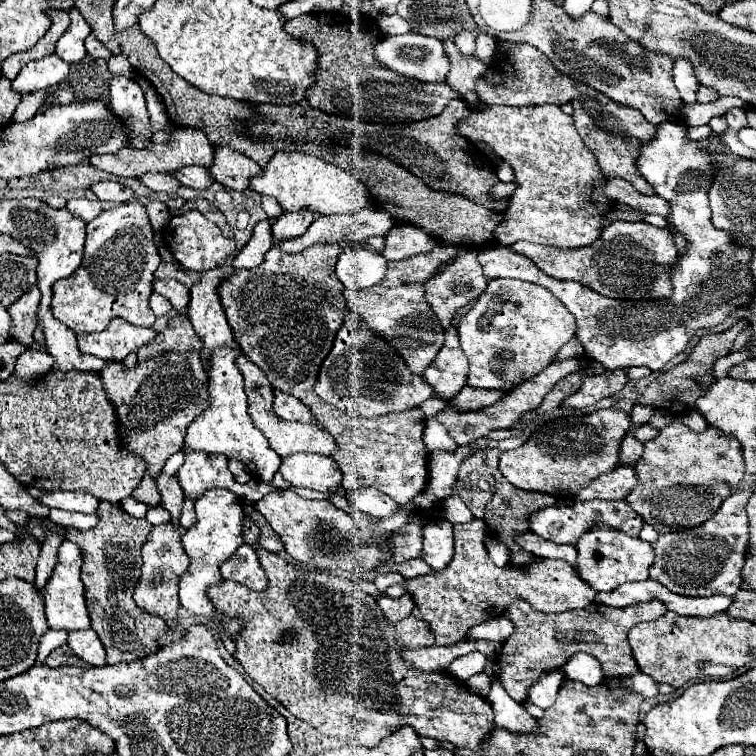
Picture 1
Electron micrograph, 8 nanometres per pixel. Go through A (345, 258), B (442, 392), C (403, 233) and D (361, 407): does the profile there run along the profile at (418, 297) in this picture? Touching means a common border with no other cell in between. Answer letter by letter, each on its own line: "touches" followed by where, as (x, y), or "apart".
A: touches (363, 288)
B: touches (436, 353)
C: apart
D: touches (387, 343)

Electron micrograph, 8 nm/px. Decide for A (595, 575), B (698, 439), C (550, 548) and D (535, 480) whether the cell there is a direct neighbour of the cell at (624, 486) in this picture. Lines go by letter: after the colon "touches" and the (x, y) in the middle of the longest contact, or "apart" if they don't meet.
A: apart
B: touches (636, 483)
C: apart
D: touches (594, 479)

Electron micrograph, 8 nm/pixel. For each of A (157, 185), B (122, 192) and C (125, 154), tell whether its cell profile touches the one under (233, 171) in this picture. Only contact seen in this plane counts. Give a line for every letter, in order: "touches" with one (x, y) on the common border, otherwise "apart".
A: apart
B: apart
C: touches (213, 158)

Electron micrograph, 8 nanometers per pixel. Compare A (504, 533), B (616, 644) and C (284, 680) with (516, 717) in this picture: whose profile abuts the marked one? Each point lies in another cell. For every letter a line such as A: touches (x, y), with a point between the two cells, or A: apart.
A: apart
B: touches (508, 694)
C: touches (492, 710)

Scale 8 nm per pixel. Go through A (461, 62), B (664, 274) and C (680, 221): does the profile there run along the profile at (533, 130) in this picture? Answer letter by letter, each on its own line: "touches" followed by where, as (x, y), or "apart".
A: touches (477, 112)
B: touches (558, 247)
C: touches (502, 244)

